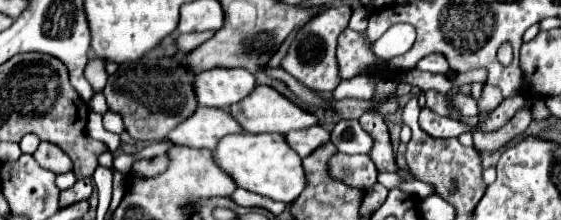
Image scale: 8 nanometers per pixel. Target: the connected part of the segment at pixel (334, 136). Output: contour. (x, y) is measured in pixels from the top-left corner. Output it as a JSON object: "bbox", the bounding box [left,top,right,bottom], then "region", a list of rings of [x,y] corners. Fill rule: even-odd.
{"bbox":[331,120,373,154],"region":[[[339,120],[331,130],[331,142],[345,154],[369,154],[373,142],[357,120]]]}

